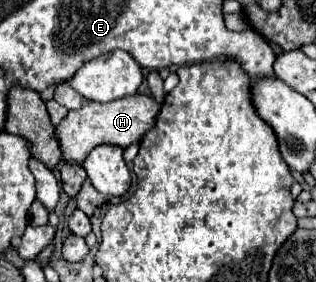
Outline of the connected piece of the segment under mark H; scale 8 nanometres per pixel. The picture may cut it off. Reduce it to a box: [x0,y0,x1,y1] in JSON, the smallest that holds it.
[55,94,161,162]

